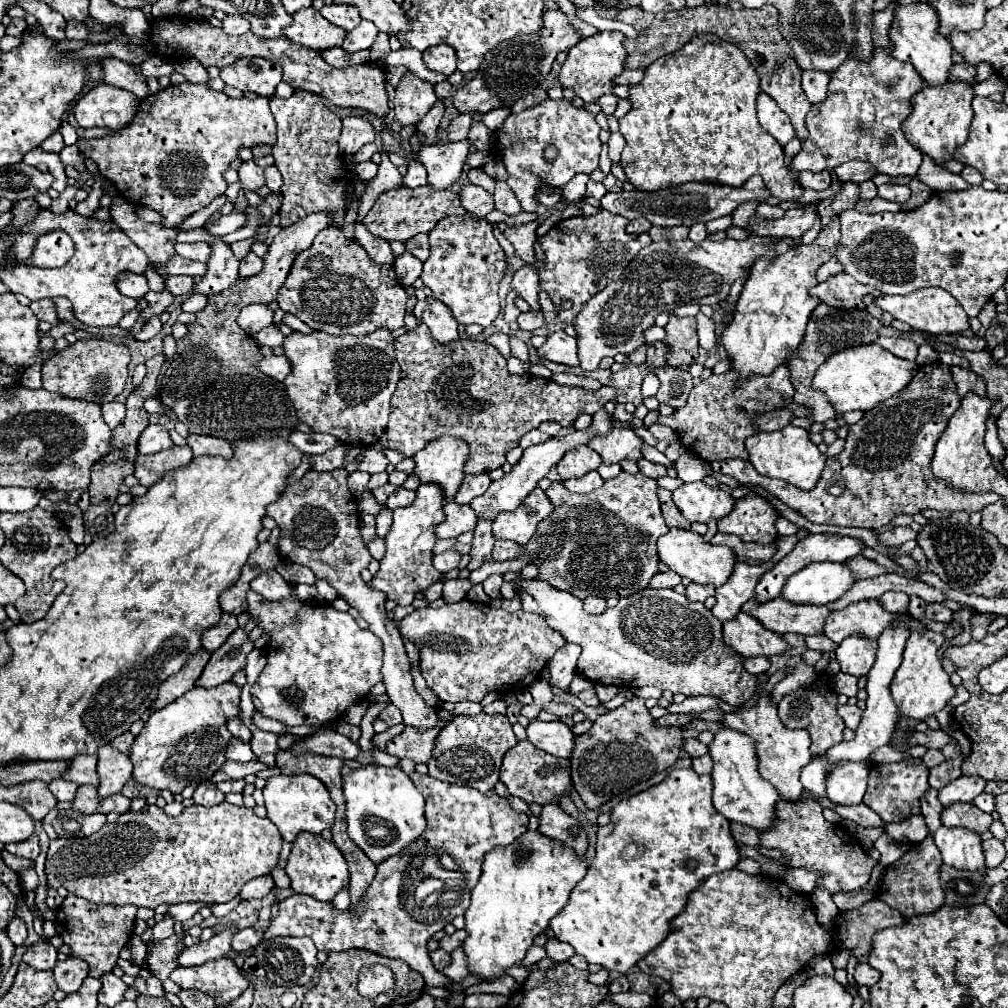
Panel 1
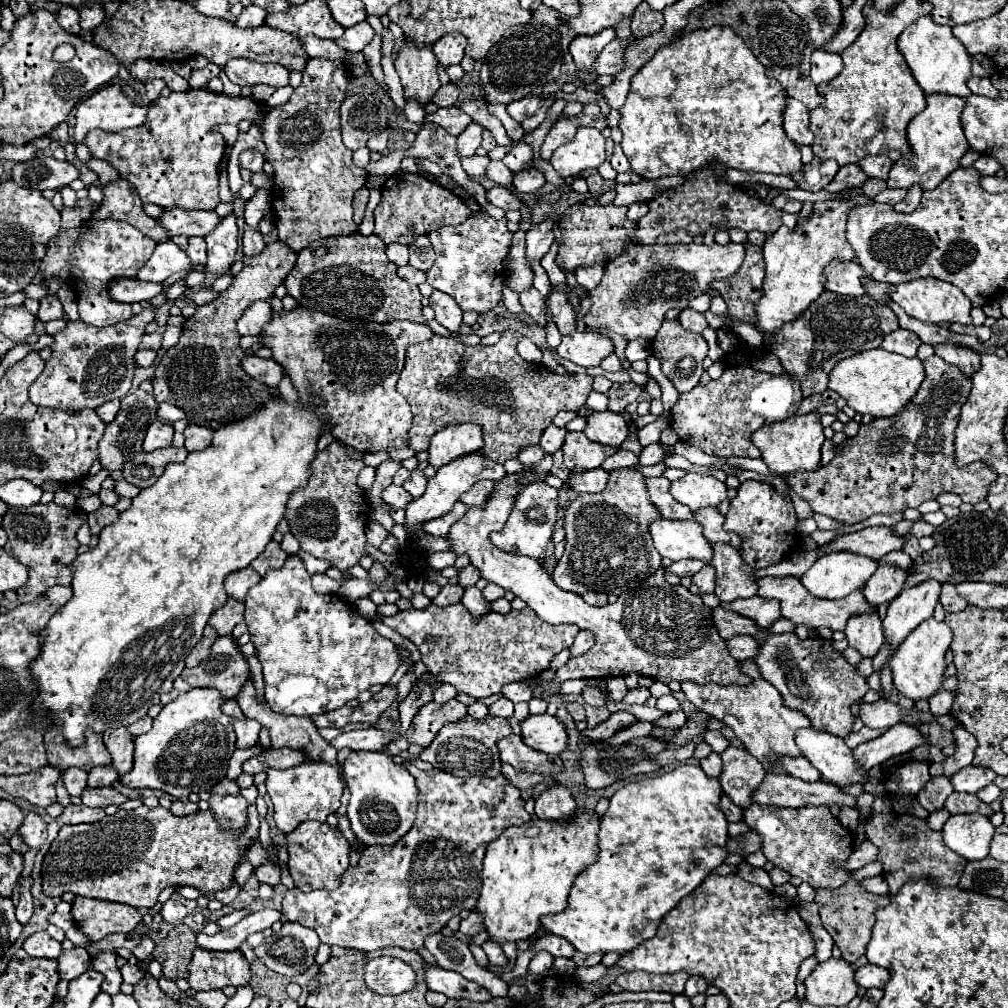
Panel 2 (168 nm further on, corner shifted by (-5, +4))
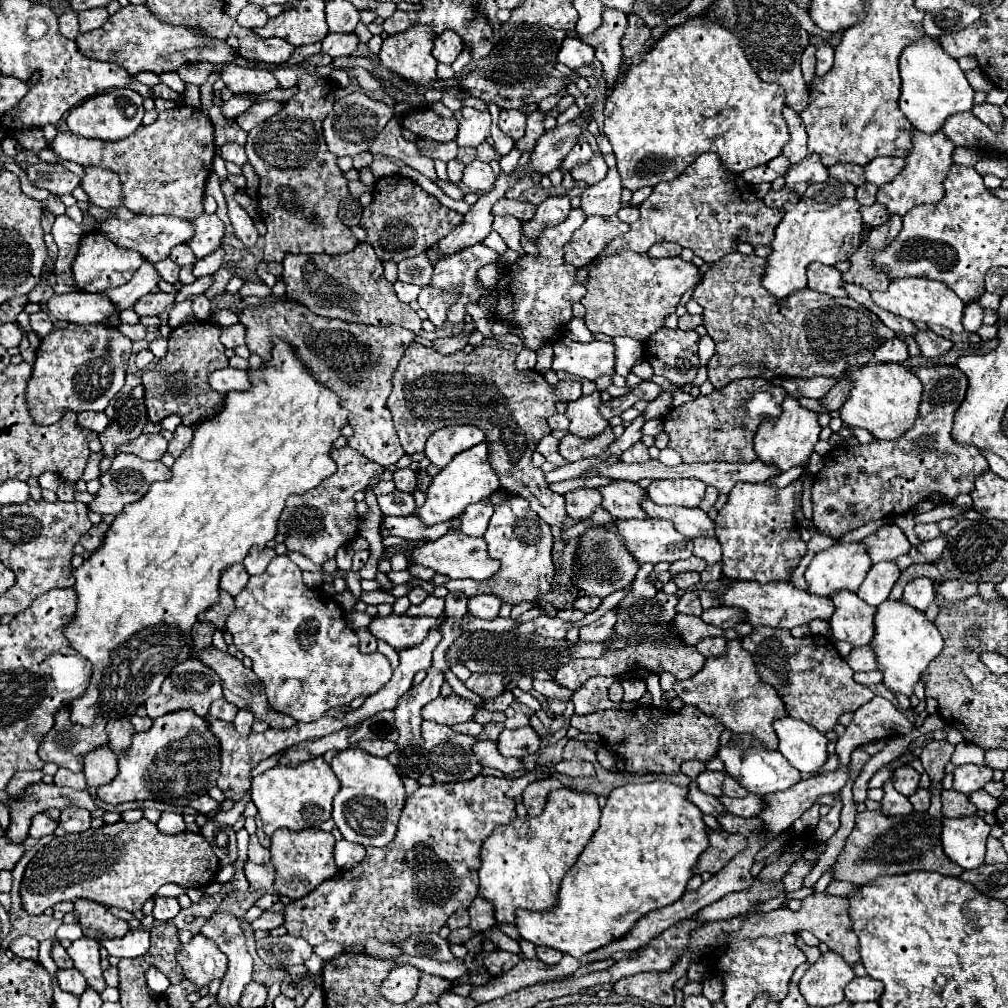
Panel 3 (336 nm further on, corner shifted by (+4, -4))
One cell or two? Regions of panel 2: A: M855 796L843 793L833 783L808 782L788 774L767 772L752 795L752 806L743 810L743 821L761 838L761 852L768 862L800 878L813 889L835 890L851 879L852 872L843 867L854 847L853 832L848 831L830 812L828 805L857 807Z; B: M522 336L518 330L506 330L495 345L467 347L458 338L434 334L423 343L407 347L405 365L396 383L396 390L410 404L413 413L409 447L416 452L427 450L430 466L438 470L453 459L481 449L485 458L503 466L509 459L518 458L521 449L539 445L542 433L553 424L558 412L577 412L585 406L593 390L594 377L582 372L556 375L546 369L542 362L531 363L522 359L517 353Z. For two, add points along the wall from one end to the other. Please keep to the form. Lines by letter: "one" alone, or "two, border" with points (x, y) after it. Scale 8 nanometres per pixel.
A: two, border (753, 804), (790, 807), (820, 804), (827, 806)
B: two, border (482, 448), (481, 427), (475, 422), (456, 422), (441, 428), (431, 438), (427, 450)

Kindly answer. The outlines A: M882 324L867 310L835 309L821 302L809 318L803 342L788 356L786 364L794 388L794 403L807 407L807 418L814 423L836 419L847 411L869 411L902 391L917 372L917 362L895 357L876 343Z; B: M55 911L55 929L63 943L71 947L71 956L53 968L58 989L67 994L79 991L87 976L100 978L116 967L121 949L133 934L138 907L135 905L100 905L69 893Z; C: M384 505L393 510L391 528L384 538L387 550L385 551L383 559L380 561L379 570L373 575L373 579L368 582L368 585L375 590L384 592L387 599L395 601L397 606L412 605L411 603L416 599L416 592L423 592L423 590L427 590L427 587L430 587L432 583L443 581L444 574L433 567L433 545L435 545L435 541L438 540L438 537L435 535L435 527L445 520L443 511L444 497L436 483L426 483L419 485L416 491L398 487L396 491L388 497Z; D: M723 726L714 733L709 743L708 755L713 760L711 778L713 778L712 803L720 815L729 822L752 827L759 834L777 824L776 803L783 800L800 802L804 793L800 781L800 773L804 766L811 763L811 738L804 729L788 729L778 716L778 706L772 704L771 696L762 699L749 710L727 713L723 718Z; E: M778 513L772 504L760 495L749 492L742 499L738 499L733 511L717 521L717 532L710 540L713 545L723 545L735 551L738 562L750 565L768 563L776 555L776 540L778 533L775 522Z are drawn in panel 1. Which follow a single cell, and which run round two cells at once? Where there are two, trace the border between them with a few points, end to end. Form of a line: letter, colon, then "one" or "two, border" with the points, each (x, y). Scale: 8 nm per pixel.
A: two, border (875, 342), (849, 346), (833, 352), (814, 373), (811, 384), (828, 401), (837, 415)
B: two, border (71, 956), (78, 956), (87, 963), (89, 975)
C: two, border (416, 491), (414, 499), (407, 506), (400, 506), (393, 510)
D: two, border (724, 726), (739, 730), (753, 741), (758, 760), (758, 773), (778, 792), (780, 797)
E: two, border (719, 532), (734, 534), (743, 541), (767, 543), (775, 540)

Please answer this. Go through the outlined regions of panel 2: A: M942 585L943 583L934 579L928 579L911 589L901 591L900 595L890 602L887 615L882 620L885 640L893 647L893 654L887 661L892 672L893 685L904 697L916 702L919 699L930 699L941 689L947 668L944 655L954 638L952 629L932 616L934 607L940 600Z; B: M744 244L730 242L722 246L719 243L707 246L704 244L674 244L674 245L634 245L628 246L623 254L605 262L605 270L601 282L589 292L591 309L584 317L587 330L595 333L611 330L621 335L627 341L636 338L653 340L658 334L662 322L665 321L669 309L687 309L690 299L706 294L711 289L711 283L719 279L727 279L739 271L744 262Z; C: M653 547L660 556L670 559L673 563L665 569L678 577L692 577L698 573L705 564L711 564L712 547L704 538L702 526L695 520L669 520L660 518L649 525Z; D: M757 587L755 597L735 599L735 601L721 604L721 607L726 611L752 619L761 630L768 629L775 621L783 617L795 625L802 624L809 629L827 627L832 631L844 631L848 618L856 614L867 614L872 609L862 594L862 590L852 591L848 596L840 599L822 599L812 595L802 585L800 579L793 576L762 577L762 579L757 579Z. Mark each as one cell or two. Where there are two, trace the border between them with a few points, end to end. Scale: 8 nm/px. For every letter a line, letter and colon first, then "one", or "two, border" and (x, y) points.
A: two, border (932, 617), (929, 616), (922, 620), (899, 643), (895, 650)
B: one
C: two, border (673, 562), (675, 560), (692, 558), (700, 559), (705, 563)
D: two, border (756, 594), (765, 598), (775, 599), (779, 603), (781, 617)

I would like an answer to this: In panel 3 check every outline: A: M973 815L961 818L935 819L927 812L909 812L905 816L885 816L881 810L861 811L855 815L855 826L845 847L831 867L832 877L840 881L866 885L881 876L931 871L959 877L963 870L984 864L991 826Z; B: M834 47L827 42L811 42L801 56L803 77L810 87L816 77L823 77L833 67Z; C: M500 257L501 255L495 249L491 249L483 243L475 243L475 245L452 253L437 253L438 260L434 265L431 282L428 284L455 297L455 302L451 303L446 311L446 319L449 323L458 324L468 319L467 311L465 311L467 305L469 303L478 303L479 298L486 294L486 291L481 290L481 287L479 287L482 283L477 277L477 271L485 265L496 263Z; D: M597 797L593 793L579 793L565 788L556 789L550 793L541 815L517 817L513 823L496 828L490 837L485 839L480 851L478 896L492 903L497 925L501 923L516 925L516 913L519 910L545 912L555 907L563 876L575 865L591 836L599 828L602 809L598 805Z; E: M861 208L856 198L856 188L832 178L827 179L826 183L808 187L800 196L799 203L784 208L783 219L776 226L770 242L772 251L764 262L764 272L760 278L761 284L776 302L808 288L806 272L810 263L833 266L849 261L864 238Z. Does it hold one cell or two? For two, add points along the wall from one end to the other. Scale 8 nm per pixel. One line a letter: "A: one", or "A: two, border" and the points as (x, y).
A: two, border (942, 819), (939, 836), (942, 850), (964, 869)
B: two, border (817, 43), (815, 66), (813, 69), (816, 76)
C: one
D: one
E: one

